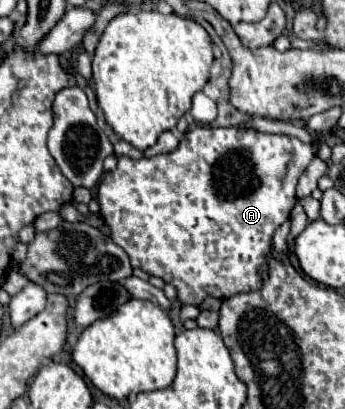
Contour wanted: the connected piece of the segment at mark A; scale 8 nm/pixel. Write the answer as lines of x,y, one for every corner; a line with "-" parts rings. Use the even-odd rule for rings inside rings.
197,125
185,133
181,139
179,147
171,153
155,155
149,159
131,159
131,157
119,157
117,169
107,171
103,175
103,187
99,183
97,191
97,201
101,207
101,215
105,223
111,229
111,239
123,247
131,259
133,267
141,267
145,273
161,277
165,283
171,283
177,289
177,299
181,305
201,305
205,299
215,297
215,299
229,299
237,293
251,293
263,287
269,271
269,255
273,251
273,233
275,229
289,219
289,213
297,201
295,197
295,185
301,173
307,169
309,161
317,155
323,139
313,137
311,143
305,143
297,137
289,135
271,135
271,133
261,133
257,129
239,129
239,127
227,127
227,129
213,129
209,125

